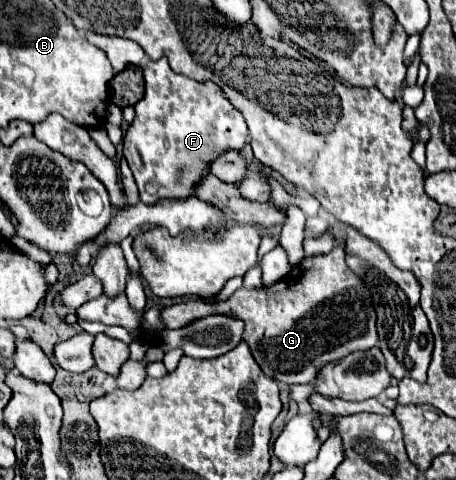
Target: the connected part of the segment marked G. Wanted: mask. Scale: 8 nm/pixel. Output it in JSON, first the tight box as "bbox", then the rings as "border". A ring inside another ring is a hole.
{"bbox":[162,244,378,386],"border":[[[336,244],[330,254],[324,256],[312,256],[304,258],[298,266],[290,270],[288,276],[284,276],[280,282],[272,286],[262,288],[238,288],[228,300],[218,304],[206,304],[200,300],[188,300],[174,306],[168,306],[162,310],[162,320],[166,328],[178,330],[186,324],[192,324],[192,320],[200,320],[210,314],[224,314],[232,316],[244,322],[244,342],[250,346],[250,352],[258,366],[264,370],[266,376],[280,380],[288,386],[292,384],[310,384],[316,378],[316,372],[326,366],[328,362],[334,362],[338,358],[344,358],[346,354],[358,352],[358,350],[370,350],[378,342],[376,332],[376,312],[372,304],[372,294],[364,286],[364,282],[358,280],[358,276],[346,266],[344,260],[344,244]]]}

